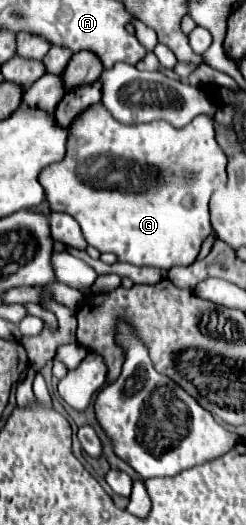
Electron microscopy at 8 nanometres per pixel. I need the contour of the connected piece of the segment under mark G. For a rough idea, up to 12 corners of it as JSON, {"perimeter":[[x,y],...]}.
{"perimeter":[[102,103],[38,175],[86,243],[194,263],[228,157],[214,117],[122,125]]}

